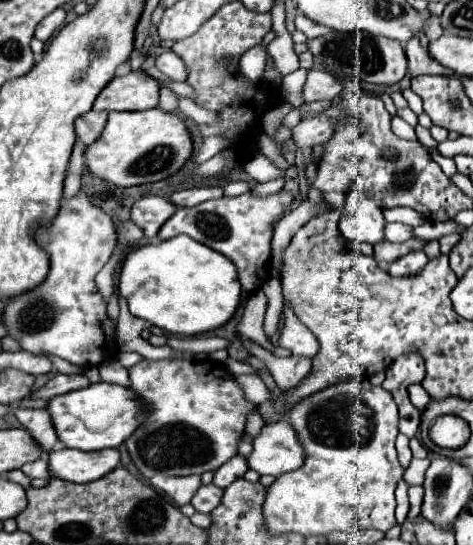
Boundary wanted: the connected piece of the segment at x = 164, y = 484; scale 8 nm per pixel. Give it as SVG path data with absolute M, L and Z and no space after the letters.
M155 476L151 478L151 486L155 490L161 490L165 494L169 494L173 498L173 502L177 506L189 504L193 494L199 490L201 486L201 476L181 476L181 478L171 478L171 476Z

